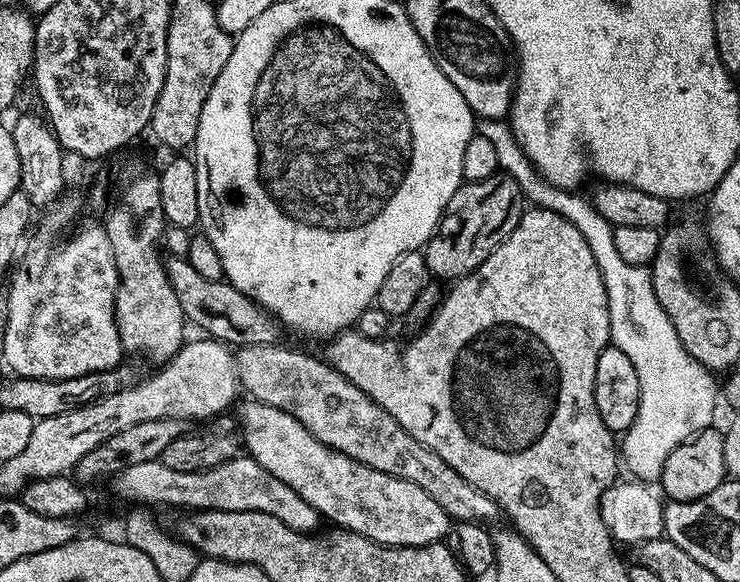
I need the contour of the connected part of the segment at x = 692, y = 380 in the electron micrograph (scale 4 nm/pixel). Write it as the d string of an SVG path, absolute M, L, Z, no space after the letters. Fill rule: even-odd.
M480 118L475 121L474 128L482 138L488 139L494 145L500 172L518 182L529 205L554 210L554 214L562 214L562 218L578 226L578 234L586 238L586 246L590 246L590 254L594 254L594 262L598 262L598 270L606 286L611 343L618 350L622 350L626 358L630 358L638 374L638 414L628 431L623 433L620 454L635 479L651 484L659 481L666 458L673 450L699 432L713 427L716 400L718 404L717 377L709 372L706 366L702 366L702 362L695 360L678 338L674 322L670 322L666 310L662 310L662 302L658 302L652 285L651 271L645 266L634 266L626 262L618 254L617 248L614 247L616 228L596 209L595 203L591 199L583 200L582 197L576 196L580 194L575 191L547 184L536 171L536 167L528 161L528 155L516 141L512 125L507 119Z

